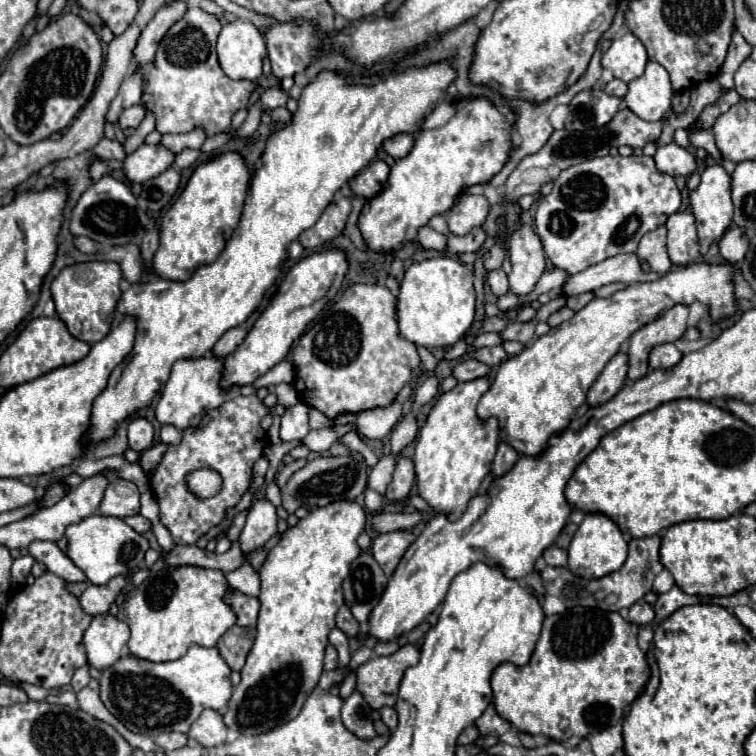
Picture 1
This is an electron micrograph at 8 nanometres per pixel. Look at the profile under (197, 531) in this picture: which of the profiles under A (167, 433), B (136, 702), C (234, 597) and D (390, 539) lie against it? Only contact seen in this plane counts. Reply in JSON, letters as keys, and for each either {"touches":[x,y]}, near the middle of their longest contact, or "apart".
{"A":{"touches":[180,440]},"B":"apart","C":"apart","D":"apart"}

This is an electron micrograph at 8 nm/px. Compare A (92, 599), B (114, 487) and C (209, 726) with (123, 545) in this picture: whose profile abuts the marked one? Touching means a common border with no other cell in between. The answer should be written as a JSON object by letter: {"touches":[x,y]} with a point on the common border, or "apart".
{"A":{"touches":[108,581]},"B":{"touches":[110,516]},"C":"apart"}

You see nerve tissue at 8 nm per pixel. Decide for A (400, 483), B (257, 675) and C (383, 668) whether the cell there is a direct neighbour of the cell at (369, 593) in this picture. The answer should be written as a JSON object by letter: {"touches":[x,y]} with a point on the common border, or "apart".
{"A":"apart","B":{"touches":[346,577]},"C":"apart"}

